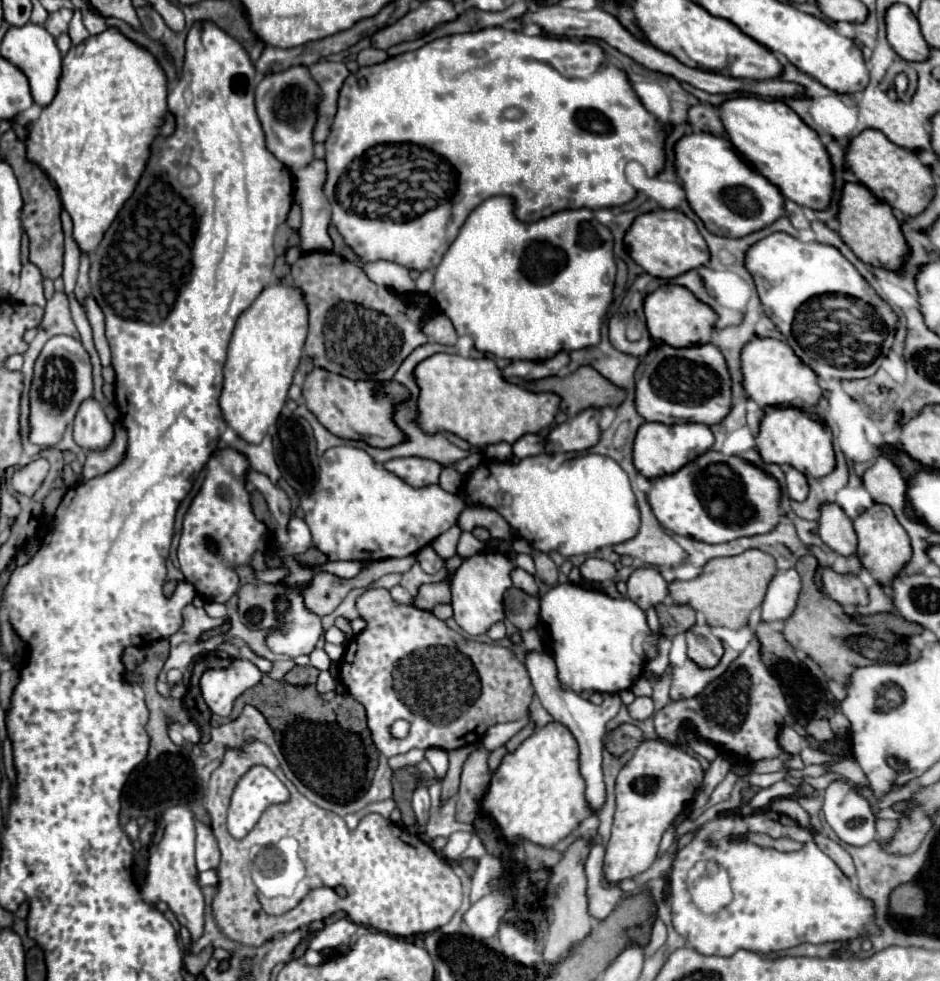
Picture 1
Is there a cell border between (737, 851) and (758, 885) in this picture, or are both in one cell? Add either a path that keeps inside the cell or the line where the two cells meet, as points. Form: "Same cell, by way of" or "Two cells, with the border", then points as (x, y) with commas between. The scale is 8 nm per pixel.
Same cell, by way of (752, 867)

